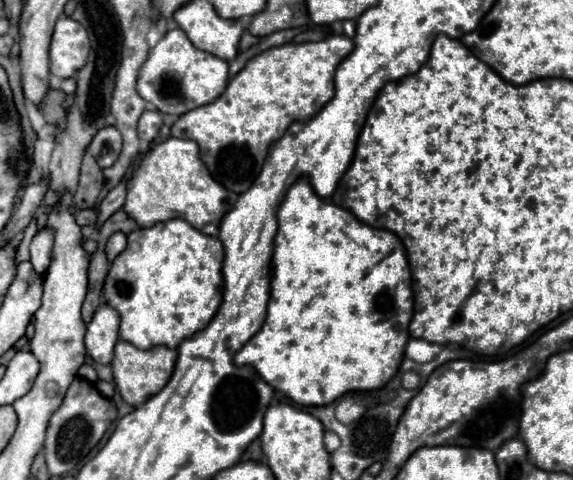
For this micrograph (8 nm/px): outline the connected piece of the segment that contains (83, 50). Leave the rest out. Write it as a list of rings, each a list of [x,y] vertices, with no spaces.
[[[60,17],[50,43],[50,73],[62,79],[74,77],[90,53],[88,31],[72,17]]]

